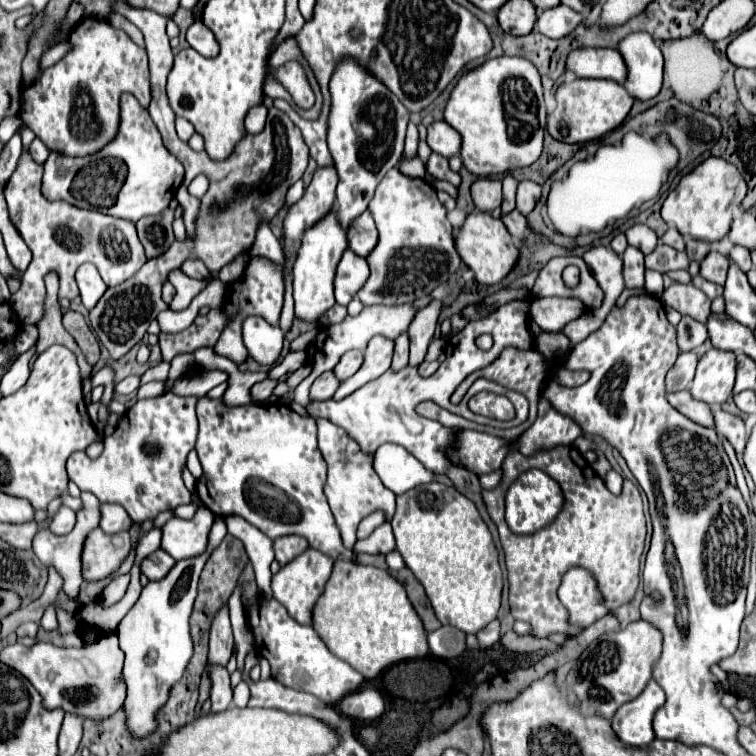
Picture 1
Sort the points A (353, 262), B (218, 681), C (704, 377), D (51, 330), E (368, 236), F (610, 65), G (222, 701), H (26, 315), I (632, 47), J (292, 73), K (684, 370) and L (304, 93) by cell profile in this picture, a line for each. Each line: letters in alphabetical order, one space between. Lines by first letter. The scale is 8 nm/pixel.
A
B G
C
D
E
F
H
I
J L
K

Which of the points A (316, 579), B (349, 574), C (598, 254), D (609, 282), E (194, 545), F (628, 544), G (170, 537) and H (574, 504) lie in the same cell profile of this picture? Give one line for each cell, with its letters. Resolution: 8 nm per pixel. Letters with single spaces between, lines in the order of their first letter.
A
B
C D
E G
F H

